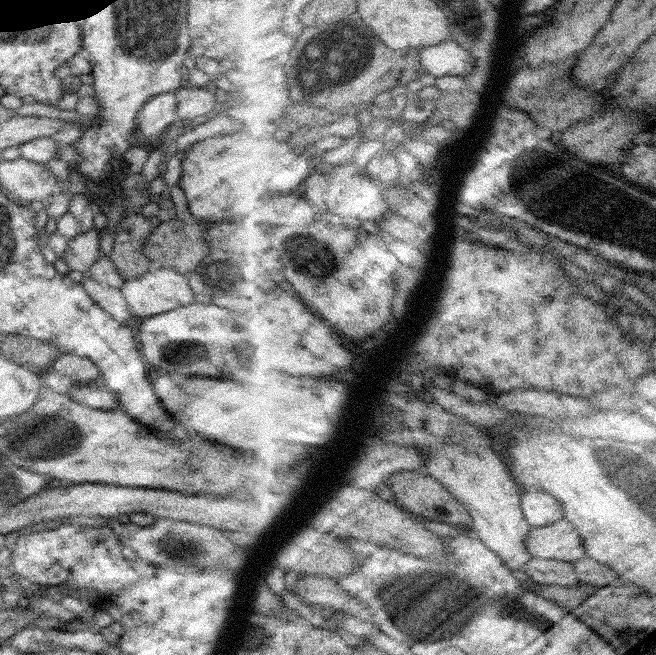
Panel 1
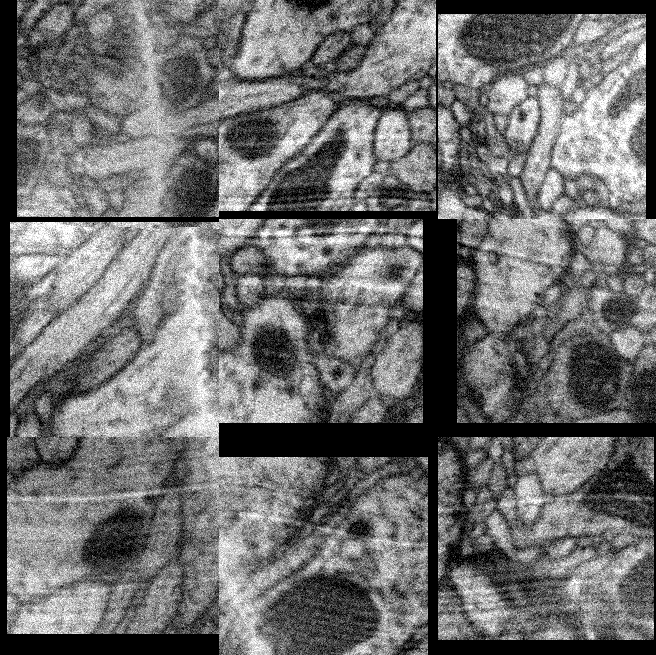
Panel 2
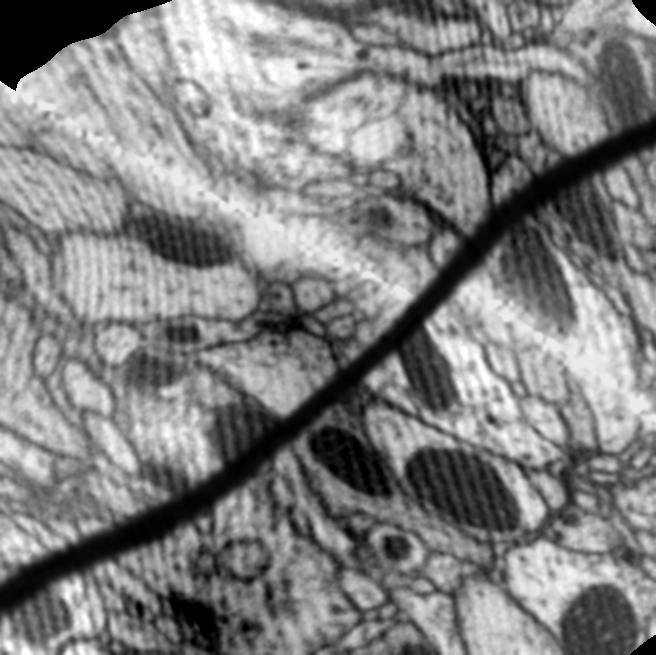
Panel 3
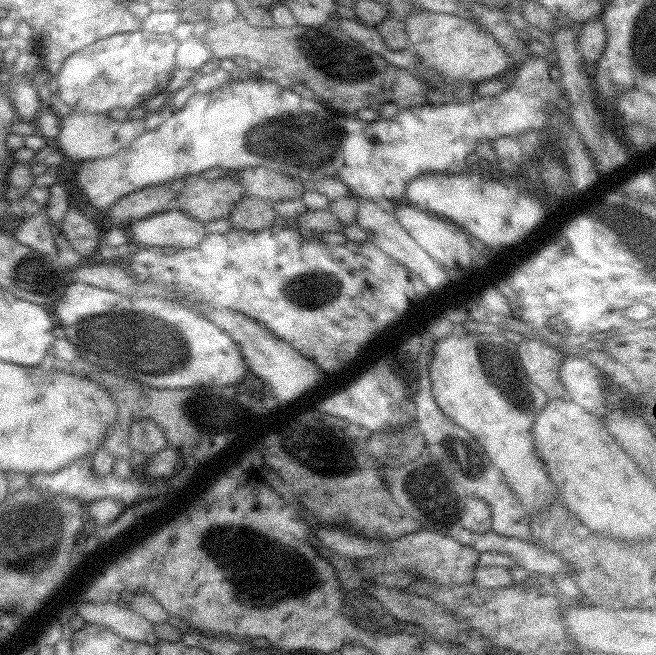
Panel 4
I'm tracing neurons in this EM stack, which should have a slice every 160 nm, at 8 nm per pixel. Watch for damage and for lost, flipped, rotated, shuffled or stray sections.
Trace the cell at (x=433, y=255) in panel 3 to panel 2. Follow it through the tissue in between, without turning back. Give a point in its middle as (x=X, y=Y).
(x=398, y=368)

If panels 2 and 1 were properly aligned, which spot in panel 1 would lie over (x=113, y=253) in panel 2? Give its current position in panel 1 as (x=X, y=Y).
(x=326, y=541)

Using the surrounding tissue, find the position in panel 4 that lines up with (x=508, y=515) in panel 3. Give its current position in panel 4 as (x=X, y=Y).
(x=100, y=328)

